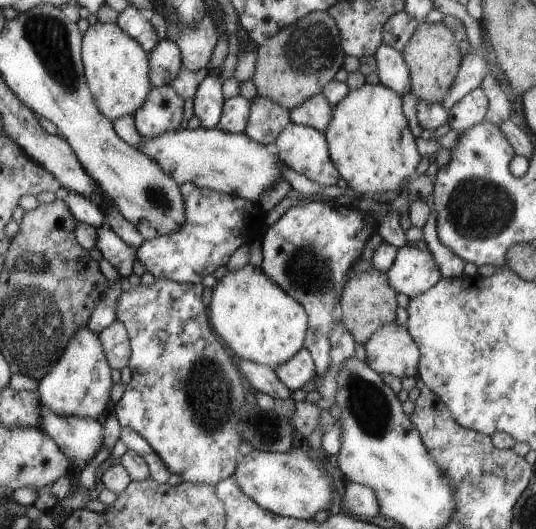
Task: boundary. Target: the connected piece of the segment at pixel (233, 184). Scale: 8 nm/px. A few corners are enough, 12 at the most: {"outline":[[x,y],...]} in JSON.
{"outline":[[216,127],[141,137],[179,186],[255,204],[283,178],[274,143]]}

